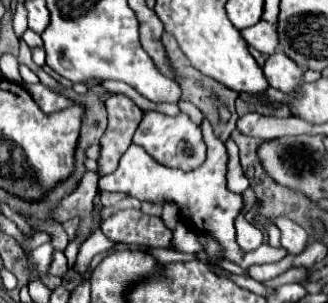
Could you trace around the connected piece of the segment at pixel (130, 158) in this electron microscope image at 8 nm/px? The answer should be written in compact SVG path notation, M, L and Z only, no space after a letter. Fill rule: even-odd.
M203 120L203 138L207 140L207 160L195 168L193 172L183 172L175 168L167 168L159 162L155 162L139 144L131 144L121 157L117 170L113 174L107 174L99 180L97 188L101 192L123 192L139 202L151 202L151 204L167 204L173 202L179 208L179 214L183 218L183 224L189 226L195 234L209 234L225 254L225 260L235 262L241 268L249 268L253 264L265 264L265 262L279 262L287 256L283 247L274 248L263 243L256 250L243 252L239 244L235 242L235 218L245 208L245 200L241 194L235 194L227 188L227 162L229 154L225 144L213 134L211 124ZM273 256L273 258L271 258Z

